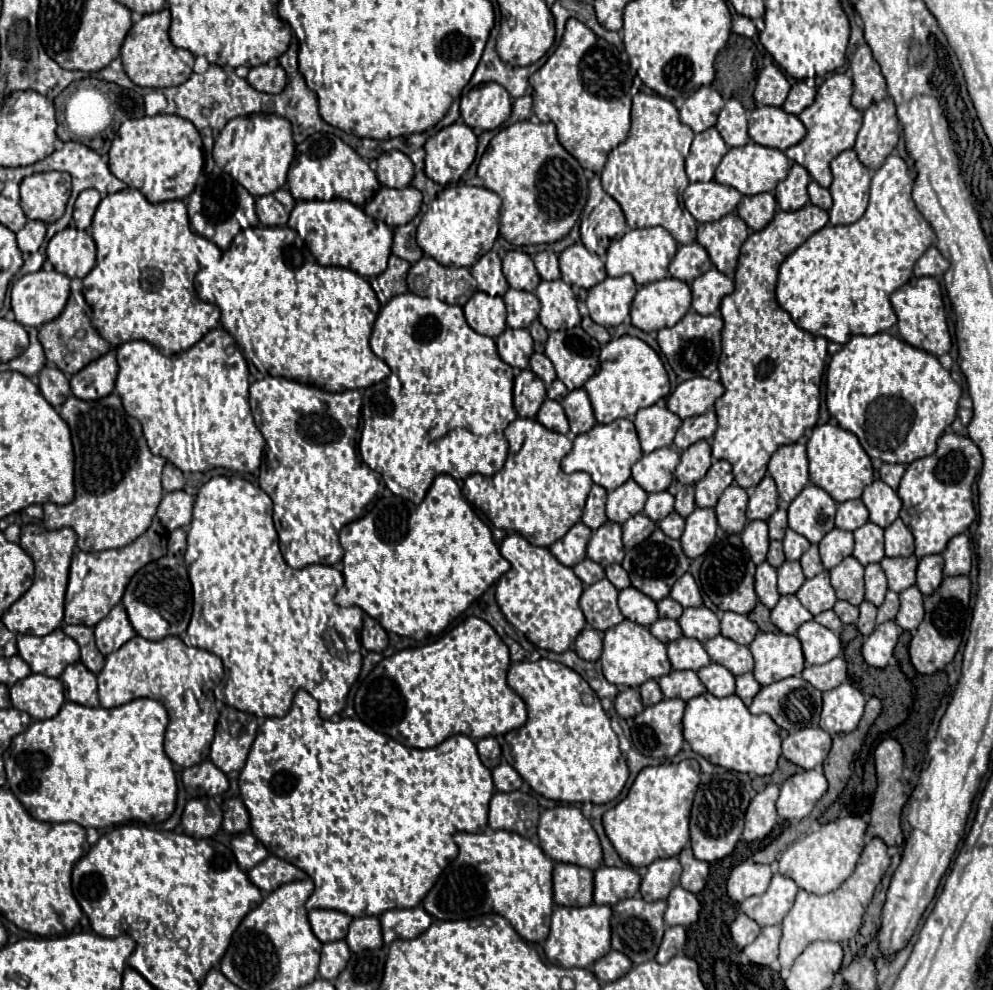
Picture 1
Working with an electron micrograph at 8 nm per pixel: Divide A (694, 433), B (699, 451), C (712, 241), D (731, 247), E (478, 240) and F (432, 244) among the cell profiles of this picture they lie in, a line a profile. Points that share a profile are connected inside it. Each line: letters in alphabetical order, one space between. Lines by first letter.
A
B
C D
E F

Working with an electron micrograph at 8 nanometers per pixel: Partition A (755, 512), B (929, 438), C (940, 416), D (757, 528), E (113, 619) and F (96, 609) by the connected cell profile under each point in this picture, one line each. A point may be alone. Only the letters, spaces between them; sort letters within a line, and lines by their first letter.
A
B C
D
E
F

